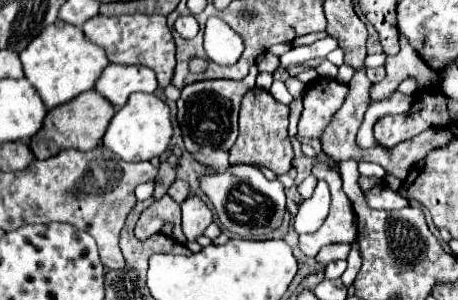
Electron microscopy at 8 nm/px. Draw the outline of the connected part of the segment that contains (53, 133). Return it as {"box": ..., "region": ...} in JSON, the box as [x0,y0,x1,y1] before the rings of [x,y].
{"box":[30,90,114,160],"region":[[[94,90],[84,92],[76,96],[72,102],[56,106],[46,114],[42,128],[30,140],[30,150],[38,160],[46,160],[68,148],[88,152],[100,144],[112,116],[114,116],[114,108],[110,106],[108,100],[104,100],[104,96],[100,96]]]}

